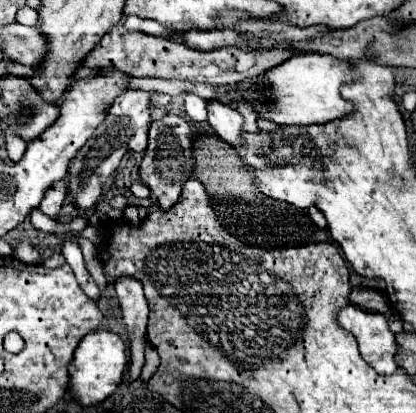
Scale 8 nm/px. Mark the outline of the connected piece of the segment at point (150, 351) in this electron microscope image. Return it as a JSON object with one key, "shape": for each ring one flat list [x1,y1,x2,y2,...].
{"shape":[[146,343,146,363,144,363,144,369,142,369,142,375,140,377,144,381,148,381,152,377,152,373,158,369,158,363,160,363,160,359,158,359,156,349,150,343]]}

